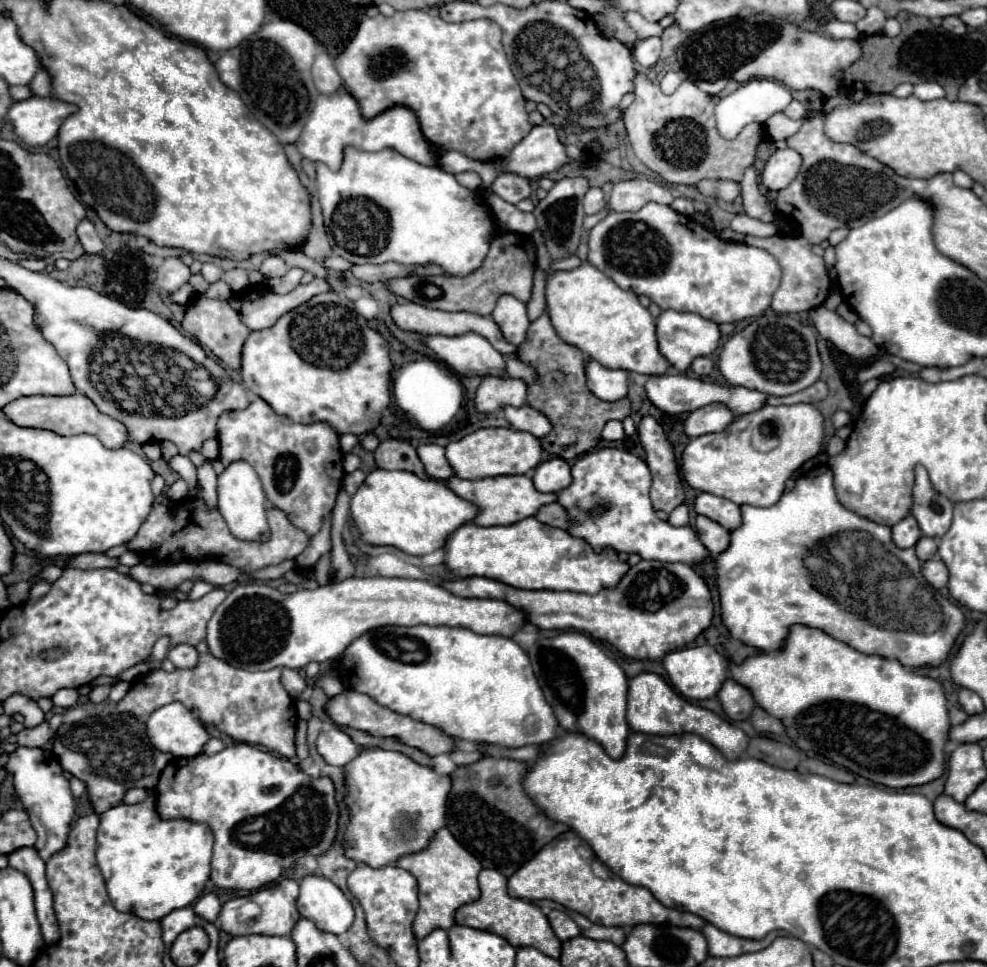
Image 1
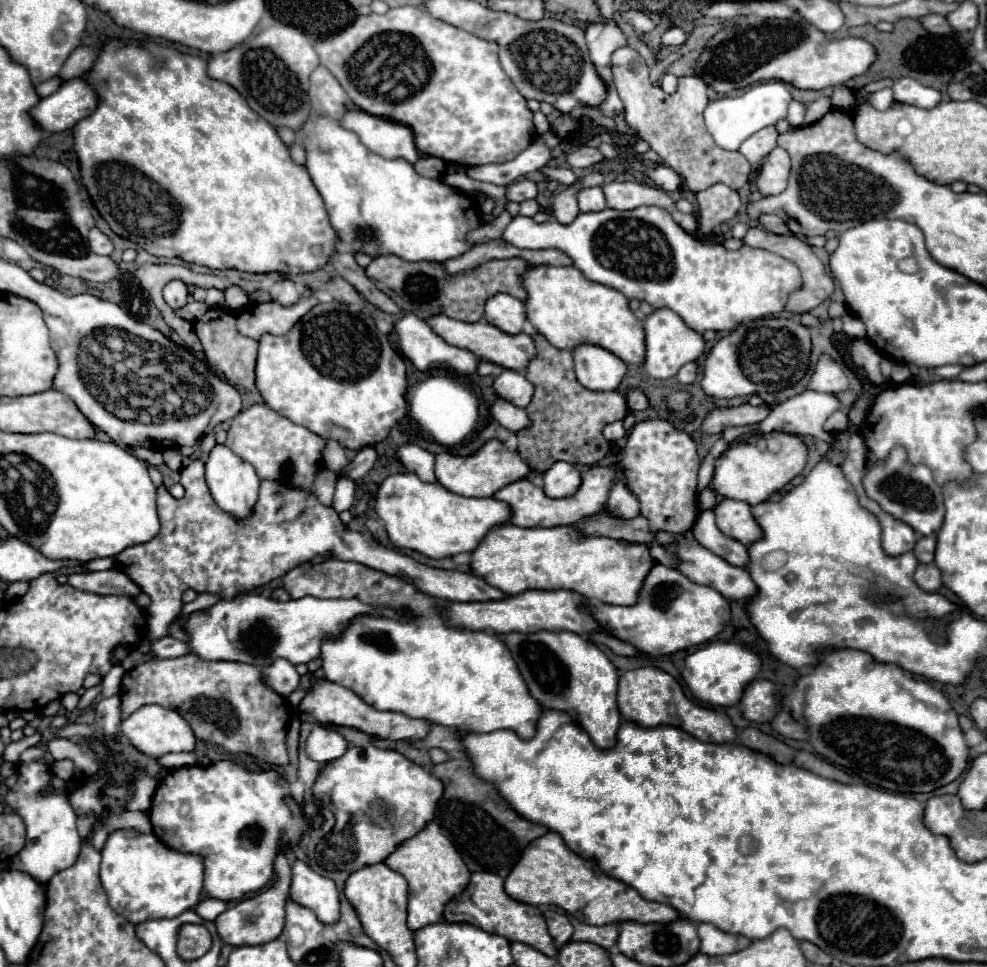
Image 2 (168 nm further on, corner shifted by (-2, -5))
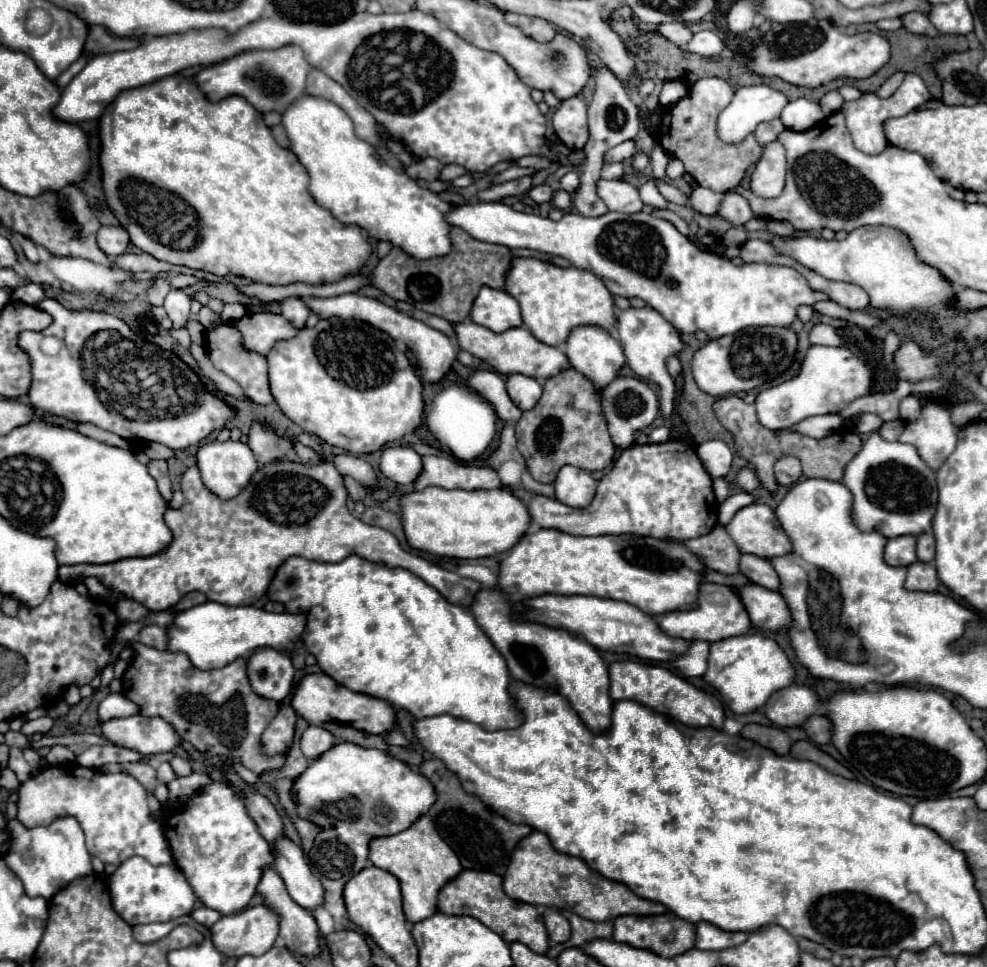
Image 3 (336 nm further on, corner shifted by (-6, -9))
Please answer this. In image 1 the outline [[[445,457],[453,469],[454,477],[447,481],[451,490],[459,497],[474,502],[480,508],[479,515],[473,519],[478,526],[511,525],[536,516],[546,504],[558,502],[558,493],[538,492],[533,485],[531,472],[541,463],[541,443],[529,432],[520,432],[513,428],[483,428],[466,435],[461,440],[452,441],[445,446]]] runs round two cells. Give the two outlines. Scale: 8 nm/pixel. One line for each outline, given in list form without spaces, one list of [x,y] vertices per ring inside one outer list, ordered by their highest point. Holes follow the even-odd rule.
[[[510,427],[478,429],[461,440],[447,443],[444,448],[454,477],[470,481],[494,476],[531,474],[541,463],[542,456],[541,443],[536,436]]]
[[[531,474],[505,475],[483,478],[480,480],[461,480],[451,477],[447,481],[451,490],[459,497],[474,502],[480,508],[479,515],[473,519],[478,526],[511,525],[536,516],[546,504],[558,502],[558,493],[538,492],[533,485]]]

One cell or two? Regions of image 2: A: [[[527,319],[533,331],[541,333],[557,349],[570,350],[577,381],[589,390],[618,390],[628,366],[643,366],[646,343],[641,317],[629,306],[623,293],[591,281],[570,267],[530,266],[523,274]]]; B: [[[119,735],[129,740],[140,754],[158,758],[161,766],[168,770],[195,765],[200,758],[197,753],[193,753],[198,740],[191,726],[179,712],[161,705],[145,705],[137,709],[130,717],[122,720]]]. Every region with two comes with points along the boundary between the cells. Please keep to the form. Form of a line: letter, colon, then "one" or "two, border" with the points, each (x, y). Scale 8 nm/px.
A: two, border (571, 351), (583, 343), (596, 344), (606, 348), (628, 365)
B: two, border (192, 752), (167, 752), (157, 757)

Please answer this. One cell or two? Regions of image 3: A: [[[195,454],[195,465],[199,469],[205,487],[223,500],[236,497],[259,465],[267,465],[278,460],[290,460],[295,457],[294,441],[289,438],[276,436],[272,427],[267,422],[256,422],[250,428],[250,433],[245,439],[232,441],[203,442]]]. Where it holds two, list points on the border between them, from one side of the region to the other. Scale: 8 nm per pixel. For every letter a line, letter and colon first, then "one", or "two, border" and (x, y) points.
A: two, border (245, 439), (246, 445), (254, 454), (259, 464)

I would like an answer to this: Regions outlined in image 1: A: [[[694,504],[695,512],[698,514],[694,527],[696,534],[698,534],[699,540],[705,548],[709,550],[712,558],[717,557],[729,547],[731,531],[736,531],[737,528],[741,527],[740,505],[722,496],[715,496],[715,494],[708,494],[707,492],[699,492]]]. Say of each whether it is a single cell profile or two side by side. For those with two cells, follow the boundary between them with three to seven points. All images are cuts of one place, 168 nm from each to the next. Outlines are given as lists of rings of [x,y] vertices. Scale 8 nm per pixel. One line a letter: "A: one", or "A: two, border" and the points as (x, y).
A: two, border (698, 515), (706, 515), (730, 531)

